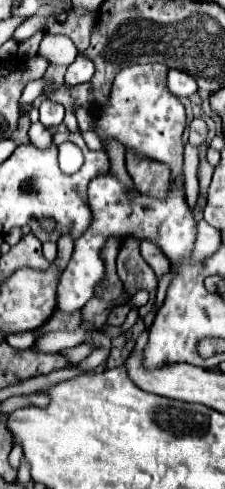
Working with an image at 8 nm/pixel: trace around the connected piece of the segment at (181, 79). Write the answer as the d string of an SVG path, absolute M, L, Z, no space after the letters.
M171 69L167 79L169 79L167 85L169 85L171 93L177 95L177 97L189 97L189 95L193 95L193 93L197 91L197 83L195 83L195 79L193 79L189 73L185 73L185 71Z

